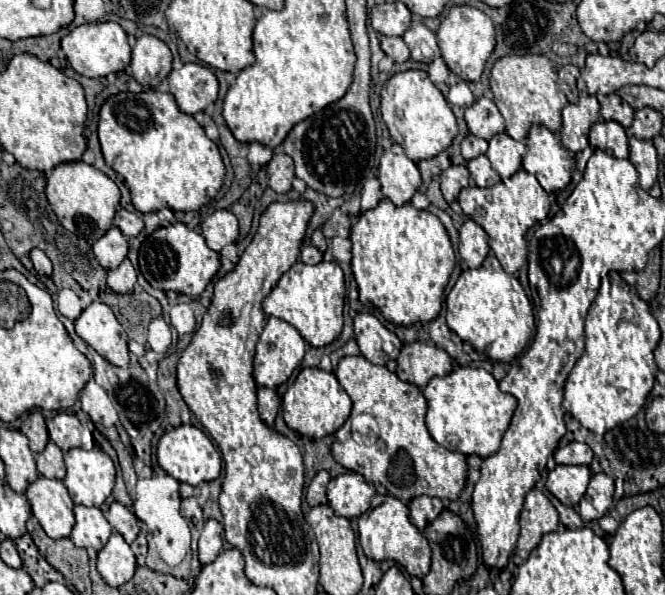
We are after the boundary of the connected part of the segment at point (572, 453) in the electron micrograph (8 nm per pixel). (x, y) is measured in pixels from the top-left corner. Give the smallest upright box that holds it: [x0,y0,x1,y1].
[554,441,594,465]

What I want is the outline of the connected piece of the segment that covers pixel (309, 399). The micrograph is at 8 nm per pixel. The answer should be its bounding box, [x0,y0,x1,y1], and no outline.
[282,367,352,439]

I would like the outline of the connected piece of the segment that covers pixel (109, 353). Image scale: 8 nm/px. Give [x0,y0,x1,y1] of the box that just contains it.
[76,305,128,365]

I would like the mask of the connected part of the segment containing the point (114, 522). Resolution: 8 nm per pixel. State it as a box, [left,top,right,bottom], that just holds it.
[106,503,140,543]

